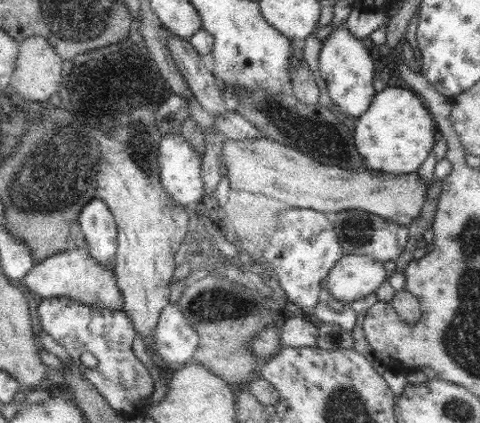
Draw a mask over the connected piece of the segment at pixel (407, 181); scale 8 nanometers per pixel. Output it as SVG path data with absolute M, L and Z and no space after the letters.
M266 137L244 141L226 139L223 159L229 169L231 190L267 195L296 208L314 209L318 213L360 209L380 214L402 226L410 224L422 211L429 186L416 172L393 177L391 174L381 176L364 167L355 170L326 165L299 149Z

